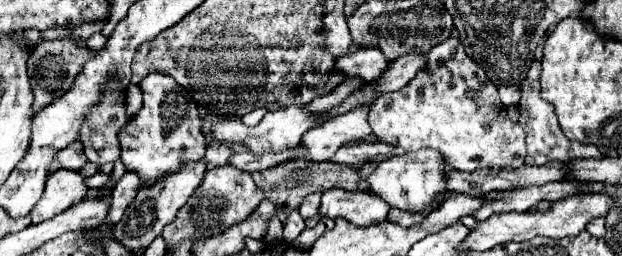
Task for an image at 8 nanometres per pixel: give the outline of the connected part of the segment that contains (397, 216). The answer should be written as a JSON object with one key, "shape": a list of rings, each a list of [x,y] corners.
{"shape":[[[391,208],[387,220],[389,222],[395,222],[399,226],[413,226],[413,224],[419,224],[431,210],[435,210],[435,208],[427,208],[427,212],[403,212],[403,210]]]}

